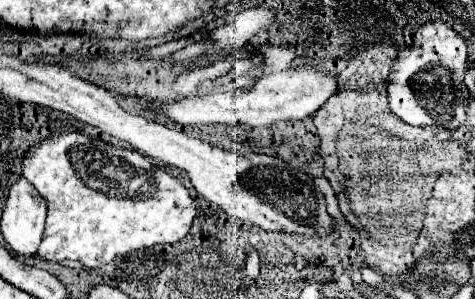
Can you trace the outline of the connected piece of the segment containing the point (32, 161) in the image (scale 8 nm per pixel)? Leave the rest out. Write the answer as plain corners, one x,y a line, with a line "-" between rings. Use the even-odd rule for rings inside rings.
51,132
47,140
41,140
33,152
23,156
23,176
35,186
35,190
47,200
45,234
37,256
47,262
75,260
85,268
101,268
113,262
117,256
127,256
143,246
179,242
191,228
195,218
195,200
183,182
163,170
157,160
149,156
117,148
103,140
85,136
83,132

